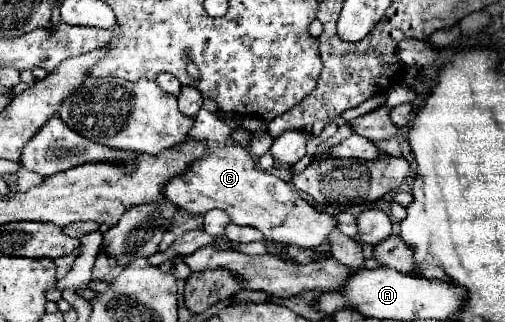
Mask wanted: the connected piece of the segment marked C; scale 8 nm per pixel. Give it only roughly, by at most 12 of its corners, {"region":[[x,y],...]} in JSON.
{"region":[[200,110],[186,140],[208,150],[164,198],[220,208],[270,242],[312,250],[338,228],[278,176],[254,168],[232,128]]}

